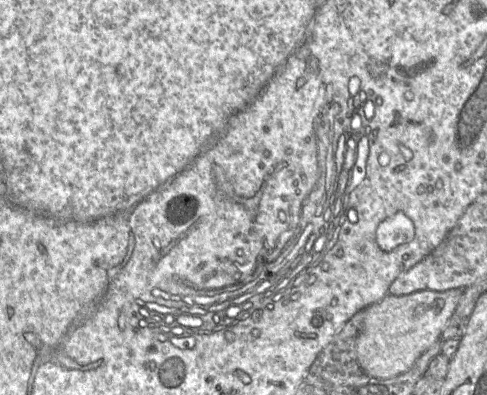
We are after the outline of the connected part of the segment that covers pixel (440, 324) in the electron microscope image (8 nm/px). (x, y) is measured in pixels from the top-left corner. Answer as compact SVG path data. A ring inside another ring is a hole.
M463 289L422 290L408 295L387 295L365 309L361 331L356 340L356 358L365 374L389 379L408 371L435 342L455 314Z

